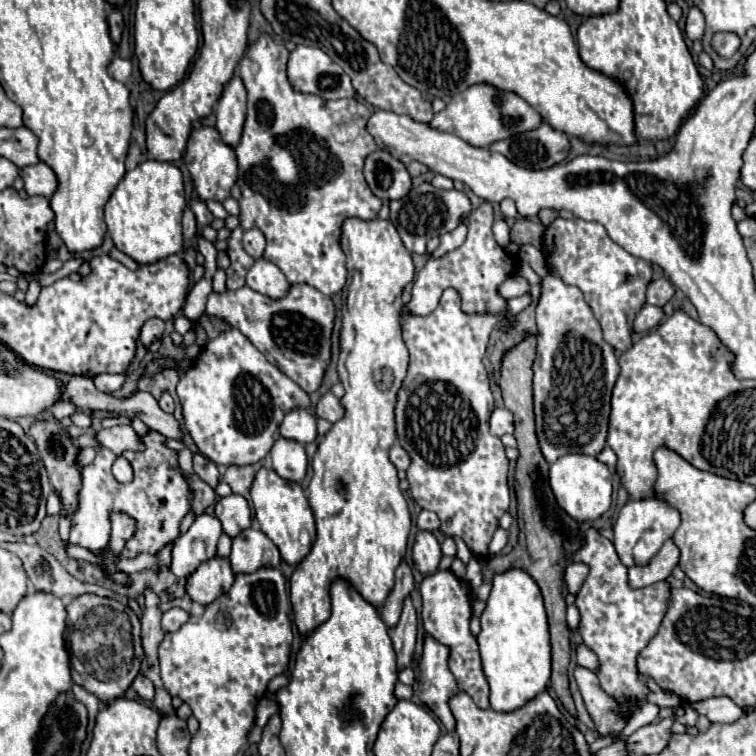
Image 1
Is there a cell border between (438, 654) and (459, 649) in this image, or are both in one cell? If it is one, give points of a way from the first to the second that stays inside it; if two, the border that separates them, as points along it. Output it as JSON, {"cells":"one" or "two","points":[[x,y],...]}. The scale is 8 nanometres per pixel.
{"cells":"two","points":[[426,635],[431,636],[436,642],[440,642],[440,644],[448,648],[448,668],[456,679],[459,691]]}

